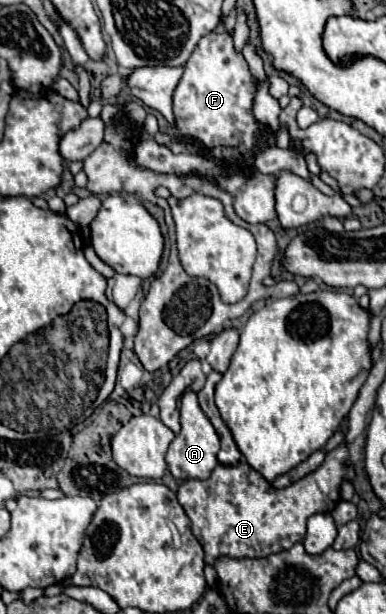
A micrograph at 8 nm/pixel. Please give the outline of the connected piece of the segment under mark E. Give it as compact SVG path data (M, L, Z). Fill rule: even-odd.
M341 444L339 448L327 452L325 462L309 472L305 478L293 482L287 488L273 488L257 470L253 470L245 458L237 466L217 466L213 474L205 480L185 480L177 490L177 500L183 506L187 518L191 520L193 536L201 542L205 550L205 562L213 564L219 556L229 558L265 558L269 554L277 554L283 550L289 550L293 544L301 542L305 538L305 524L307 518L319 512L331 512L339 498L339 486L343 480L353 480L355 472L349 462L347 448Z

